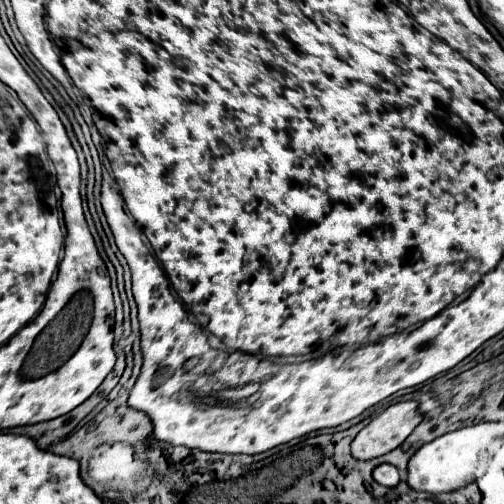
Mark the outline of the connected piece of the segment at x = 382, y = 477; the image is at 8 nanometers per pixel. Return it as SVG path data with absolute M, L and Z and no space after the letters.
M379 464L375 470L373 470L373 478L379 482L379 484L383 484L383 486L389 486L389 488L393 488L393 486L397 486L399 484L399 472L397 472L397 468L395 466L391 466L391 464Z

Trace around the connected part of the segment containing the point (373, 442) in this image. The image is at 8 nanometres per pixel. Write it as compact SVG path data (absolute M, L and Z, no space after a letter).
M415 400L391 404L355 436L351 442L351 454L357 456L357 460L371 460L401 446L423 420L417 406L419 402Z

